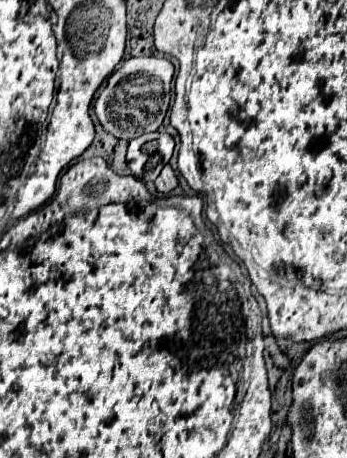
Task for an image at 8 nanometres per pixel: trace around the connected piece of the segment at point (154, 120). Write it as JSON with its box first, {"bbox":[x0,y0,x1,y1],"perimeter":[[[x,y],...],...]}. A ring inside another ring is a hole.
{"bbox":[94,58,174,140],"perimeter":[[[128,58],[124,60],[106,80],[106,86],[94,102],[94,112],[102,128],[122,140],[132,140],[144,132],[156,132],[162,126],[162,120],[170,102],[174,66],[166,58]]]}

